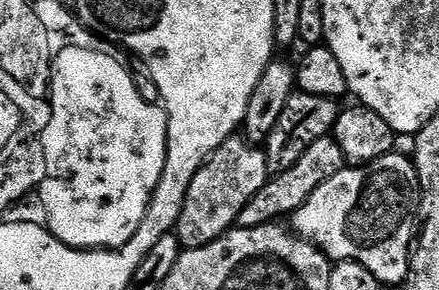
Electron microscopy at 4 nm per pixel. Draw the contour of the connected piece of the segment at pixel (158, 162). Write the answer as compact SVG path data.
M86 47L63 53L58 57L57 72L55 74L54 98L52 109L54 121L47 131L47 136L41 144L44 147L45 167L51 169L47 176L47 189L43 189L43 197L47 200L46 213L51 213L51 234L70 249L86 249L88 251L117 251L133 235L137 235L137 227L141 227L141 219L145 219L145 211L151 202L153 191L161 179L161 171L165 171L165 155L167 154L167 110L158 104L145 100L140 86L136 85L131 76L126 74L123 65L114 62L109 57L90 53Z

